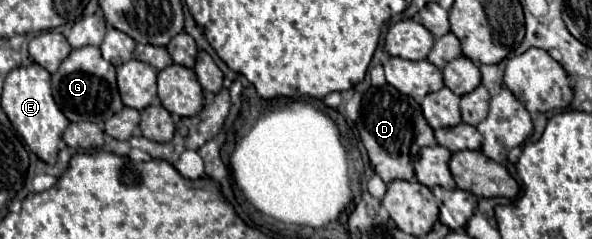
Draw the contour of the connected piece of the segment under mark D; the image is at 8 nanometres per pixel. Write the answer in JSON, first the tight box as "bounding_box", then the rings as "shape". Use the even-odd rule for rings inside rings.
{"bounding_box":[356,85,436,183],"shape":[[[390,85],[382,87],[370,87],[362,97],[362,109],[360,119],[356,121],[360,139],[368,151],[370,163],[376,171],[376,175],[384,183],[392,183],[396,179],[414,181],[414,167],[412,167],[412,143],[436,143],[432,127],[426,123],[420,105],[408,97],[396,91]]]}

